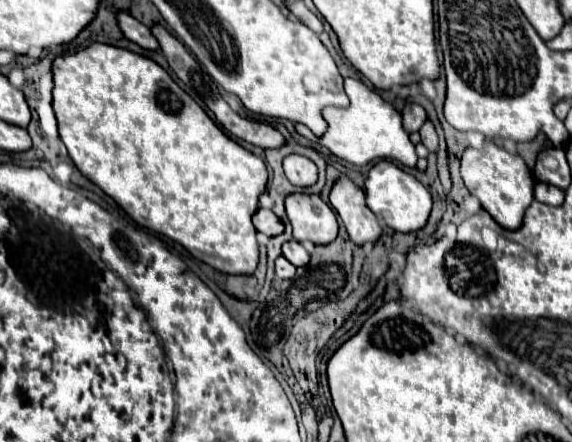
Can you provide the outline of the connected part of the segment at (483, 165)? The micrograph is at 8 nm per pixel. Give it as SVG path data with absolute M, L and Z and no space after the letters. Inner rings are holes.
M485 140L481 150L467 148L461 158L461 178L469 192L479 198L481 206L507 230L515 230L523 222L525 208L535 200L535 178L519 154L507 152L493 140Z

